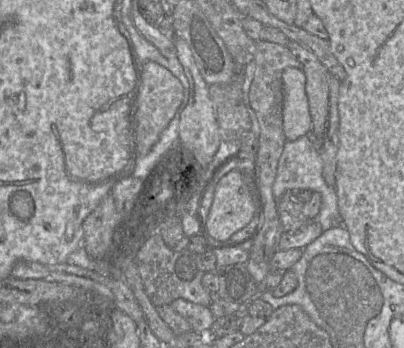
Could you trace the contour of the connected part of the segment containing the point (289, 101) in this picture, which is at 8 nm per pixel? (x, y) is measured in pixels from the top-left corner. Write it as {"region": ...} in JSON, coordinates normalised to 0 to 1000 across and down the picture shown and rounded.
{"region":[[[713,193],[698,210],[700,374],[710,405],[767,385],[772,342],[757,270],[750,201]]]}

